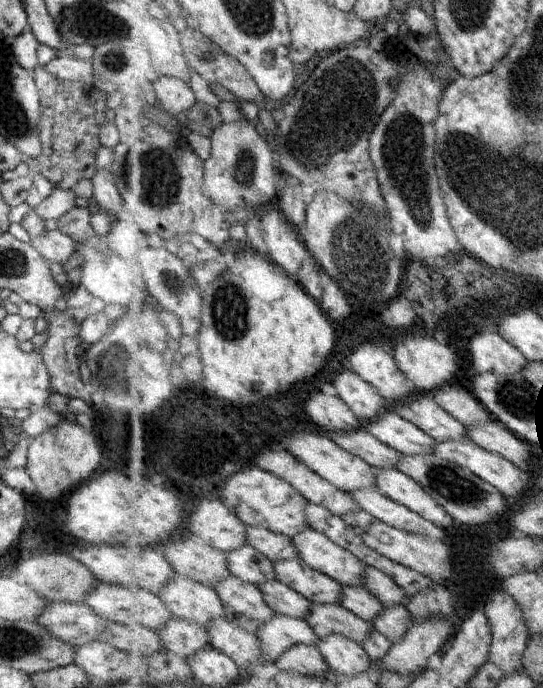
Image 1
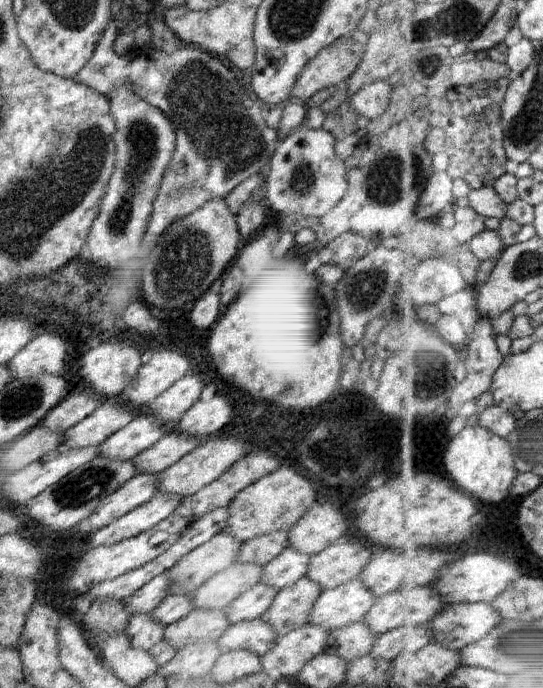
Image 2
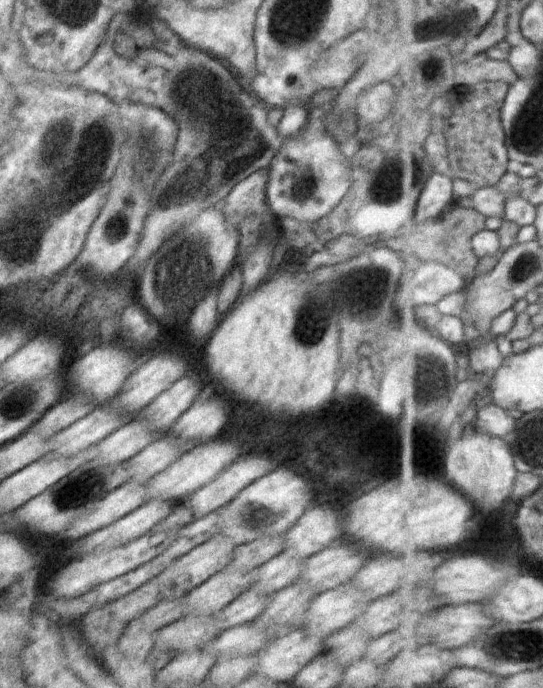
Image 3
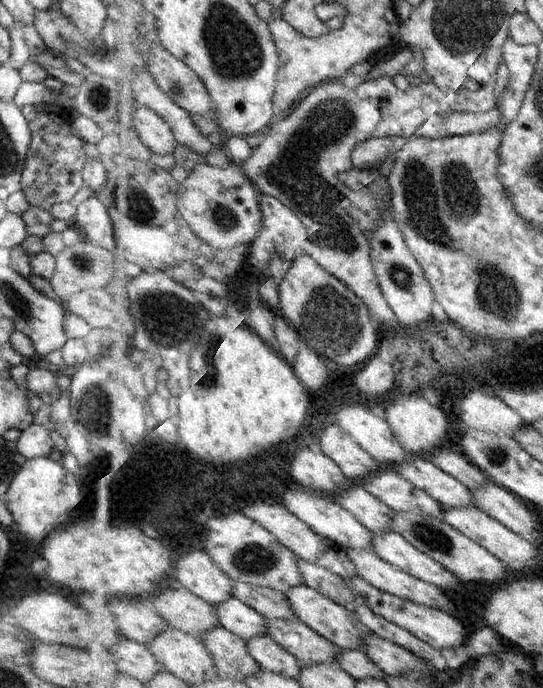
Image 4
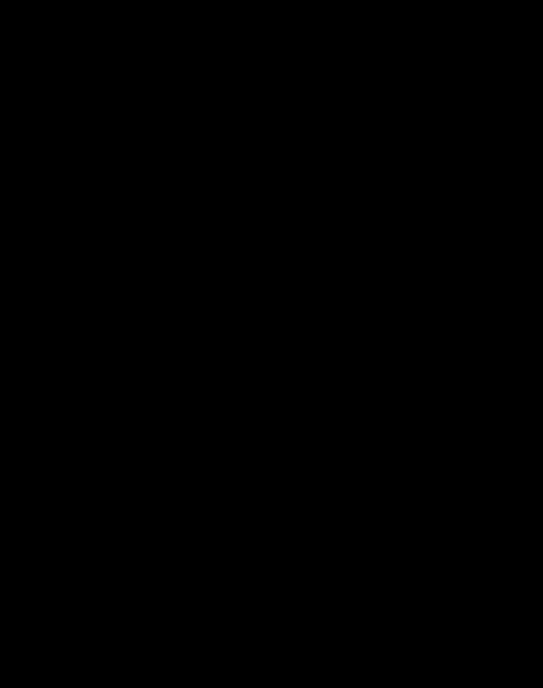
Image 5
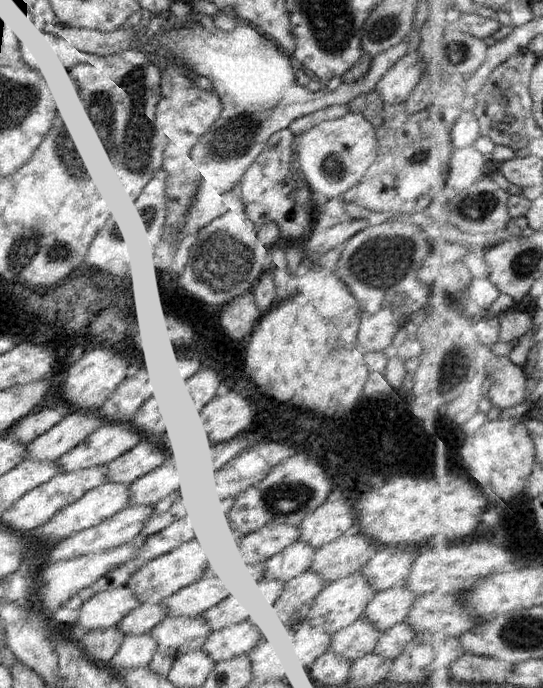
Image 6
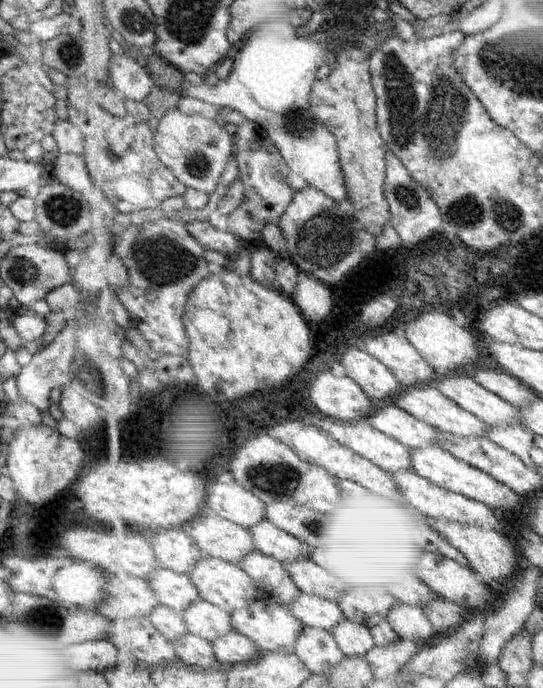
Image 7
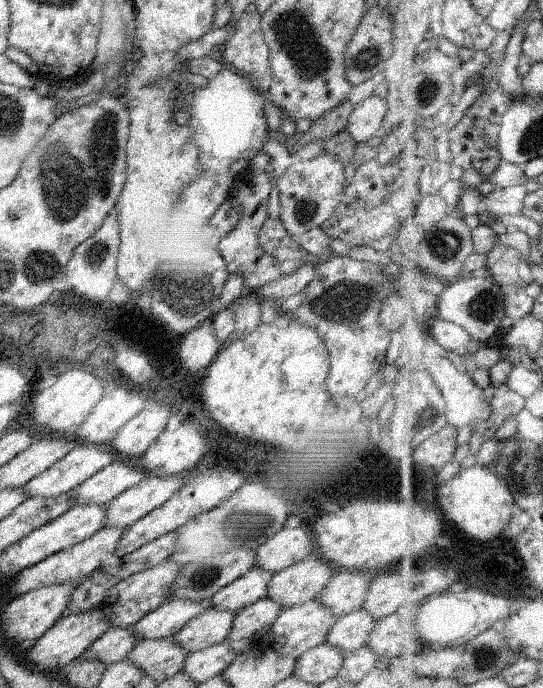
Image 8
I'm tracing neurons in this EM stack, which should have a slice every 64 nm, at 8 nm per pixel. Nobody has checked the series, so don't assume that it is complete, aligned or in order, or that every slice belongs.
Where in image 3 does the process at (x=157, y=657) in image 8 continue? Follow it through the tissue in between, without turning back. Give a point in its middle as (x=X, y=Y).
(x=188, y=633)

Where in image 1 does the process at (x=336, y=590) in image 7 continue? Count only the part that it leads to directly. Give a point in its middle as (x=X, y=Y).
(x=282, y=601)

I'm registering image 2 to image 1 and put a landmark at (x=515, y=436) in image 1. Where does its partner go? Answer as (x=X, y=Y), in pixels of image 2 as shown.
(x=27, y=436)

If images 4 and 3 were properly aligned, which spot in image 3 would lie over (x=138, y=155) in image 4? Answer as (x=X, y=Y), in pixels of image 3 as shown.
(x=392, y=131)

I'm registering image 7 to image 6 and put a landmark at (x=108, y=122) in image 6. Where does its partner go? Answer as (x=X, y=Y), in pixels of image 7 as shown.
(x=433, y=92)

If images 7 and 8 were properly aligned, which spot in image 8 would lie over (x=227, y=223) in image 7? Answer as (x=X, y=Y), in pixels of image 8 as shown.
(x=281, y=265)

